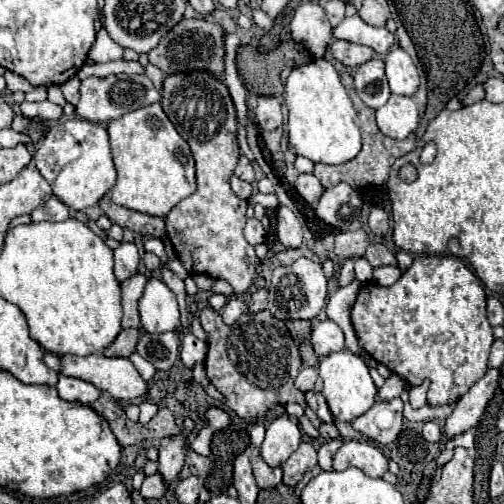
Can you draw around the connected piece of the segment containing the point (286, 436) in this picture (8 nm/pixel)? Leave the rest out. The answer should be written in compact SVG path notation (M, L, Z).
M278 417L266 429L266 437L260 445L260 455L270 467L278 467L298 449L300 439L302 431L296 419Z

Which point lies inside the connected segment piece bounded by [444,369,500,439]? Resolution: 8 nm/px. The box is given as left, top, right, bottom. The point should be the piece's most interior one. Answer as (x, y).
(467, 413)

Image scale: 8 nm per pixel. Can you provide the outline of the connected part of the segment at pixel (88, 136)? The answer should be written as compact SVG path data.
M60 119L50 127L40 149L34 155L40 175L52 185L52 193L62 199L72 211L82 211L96 205L116 183L116 169L110 155L108 131L100 123L86 119Z

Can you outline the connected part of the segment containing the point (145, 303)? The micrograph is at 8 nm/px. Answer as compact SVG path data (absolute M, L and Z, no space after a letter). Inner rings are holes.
M156 277L146 283L140 299L142 327L148 333L166 333L180 327L180 311L176 295Z

